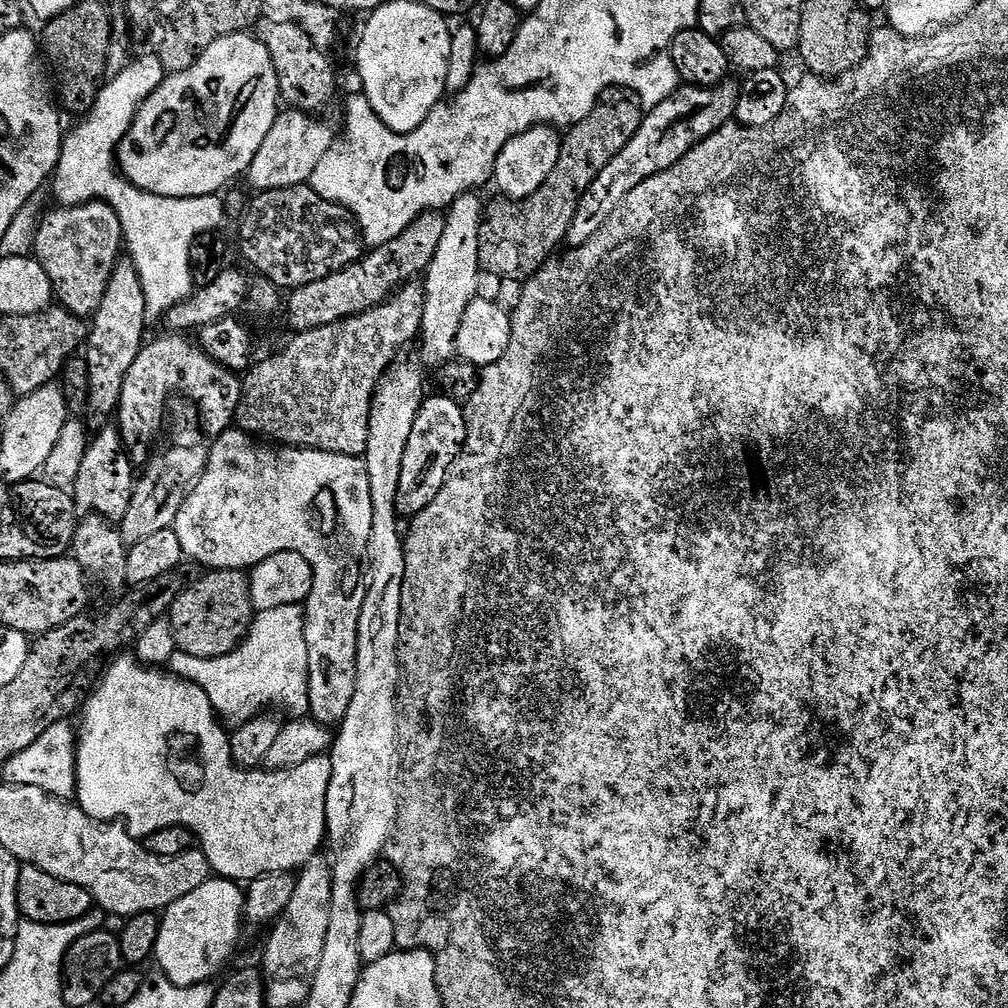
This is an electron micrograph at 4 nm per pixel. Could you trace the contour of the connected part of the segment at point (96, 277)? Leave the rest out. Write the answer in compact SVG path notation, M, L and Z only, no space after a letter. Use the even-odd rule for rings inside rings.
M93 202L90 204L73 204L60 206L57 212L52 212L40 224L36 232L35 259L39 260L42 270L52 283L55 299L69 312L76 316L91 317L102 306L102 300L108 290L108 283L118 271L116 259L122 252L122 233L118 214L109 204Z

